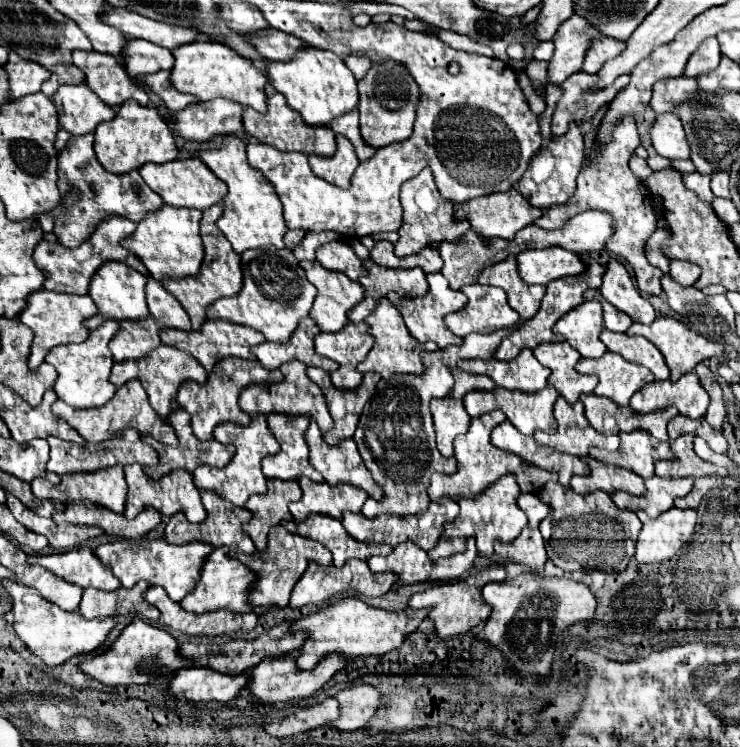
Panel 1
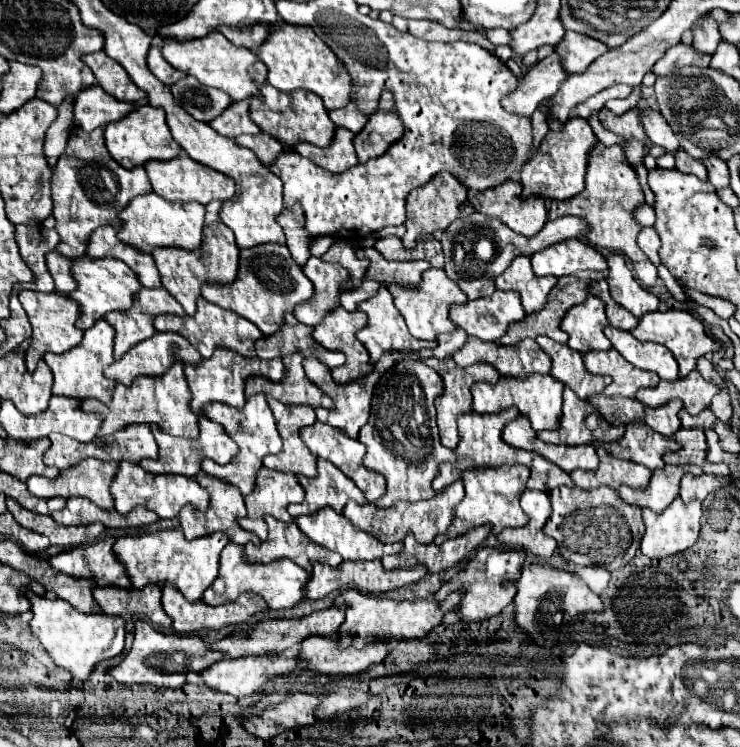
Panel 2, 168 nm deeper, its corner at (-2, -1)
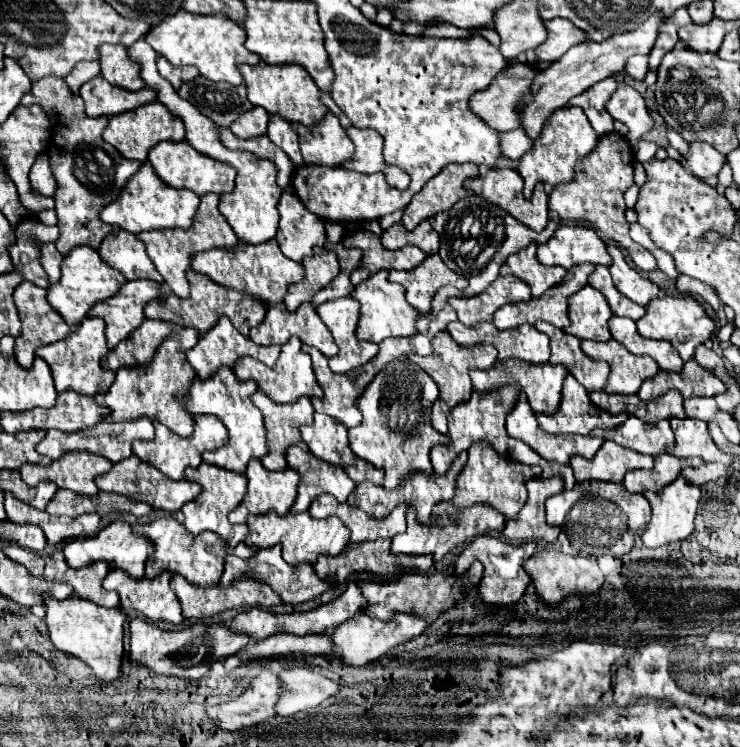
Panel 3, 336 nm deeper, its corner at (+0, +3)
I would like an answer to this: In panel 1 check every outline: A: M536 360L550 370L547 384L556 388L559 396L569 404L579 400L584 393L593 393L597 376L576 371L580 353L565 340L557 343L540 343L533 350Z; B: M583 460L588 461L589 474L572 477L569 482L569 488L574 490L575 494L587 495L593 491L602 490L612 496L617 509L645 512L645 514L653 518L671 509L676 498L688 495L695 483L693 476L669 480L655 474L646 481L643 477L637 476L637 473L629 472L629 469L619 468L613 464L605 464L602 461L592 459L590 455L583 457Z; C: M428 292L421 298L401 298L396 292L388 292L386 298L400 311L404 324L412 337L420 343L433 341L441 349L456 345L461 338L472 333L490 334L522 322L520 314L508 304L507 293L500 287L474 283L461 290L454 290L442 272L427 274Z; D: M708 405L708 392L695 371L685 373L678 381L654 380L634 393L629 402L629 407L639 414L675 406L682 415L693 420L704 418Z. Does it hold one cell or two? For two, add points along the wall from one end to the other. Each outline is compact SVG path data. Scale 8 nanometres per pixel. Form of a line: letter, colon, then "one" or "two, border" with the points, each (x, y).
A: one
B: two, border (646, 481), (646, 490), (641, 495), (630, 494), (623, 490), (616, 490), (611, 495)
C: two, border (461, 290), (467, 302), (461, 308), (448, 313), (443, 318), (445, 324), (460, 338)
D: one

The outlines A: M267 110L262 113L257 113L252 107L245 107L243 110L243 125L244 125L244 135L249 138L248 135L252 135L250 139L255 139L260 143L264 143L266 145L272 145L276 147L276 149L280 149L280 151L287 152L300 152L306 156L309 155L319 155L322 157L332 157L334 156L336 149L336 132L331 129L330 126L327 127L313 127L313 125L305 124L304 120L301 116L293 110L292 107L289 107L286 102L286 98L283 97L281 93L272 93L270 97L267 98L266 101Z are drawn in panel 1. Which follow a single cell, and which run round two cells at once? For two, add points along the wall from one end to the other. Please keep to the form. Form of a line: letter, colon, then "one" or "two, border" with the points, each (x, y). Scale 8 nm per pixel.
A: one

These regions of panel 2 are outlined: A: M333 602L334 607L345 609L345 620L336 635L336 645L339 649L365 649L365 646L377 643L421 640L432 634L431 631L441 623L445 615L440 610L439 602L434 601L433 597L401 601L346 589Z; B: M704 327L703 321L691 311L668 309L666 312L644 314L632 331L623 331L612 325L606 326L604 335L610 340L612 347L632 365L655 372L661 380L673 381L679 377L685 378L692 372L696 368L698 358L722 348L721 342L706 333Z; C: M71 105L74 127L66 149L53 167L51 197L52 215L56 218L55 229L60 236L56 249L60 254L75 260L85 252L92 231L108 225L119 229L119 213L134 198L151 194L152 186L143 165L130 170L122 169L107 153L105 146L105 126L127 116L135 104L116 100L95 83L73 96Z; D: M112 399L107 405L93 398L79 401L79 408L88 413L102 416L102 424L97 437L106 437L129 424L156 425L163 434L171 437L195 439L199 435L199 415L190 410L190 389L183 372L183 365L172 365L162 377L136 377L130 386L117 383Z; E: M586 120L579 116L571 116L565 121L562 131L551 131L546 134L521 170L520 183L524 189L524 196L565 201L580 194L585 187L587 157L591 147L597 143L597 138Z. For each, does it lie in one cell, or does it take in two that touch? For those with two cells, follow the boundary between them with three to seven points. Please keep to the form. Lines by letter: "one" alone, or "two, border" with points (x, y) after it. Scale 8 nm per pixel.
A: one
B: two, border (631, 331), (638, 339), (661, 343), (677, 363), (679, 376)
C: two, border (74, 126), (78, 126), (84, 131), (90, 131), (95, 127), (103, 129)
D: one
E: one

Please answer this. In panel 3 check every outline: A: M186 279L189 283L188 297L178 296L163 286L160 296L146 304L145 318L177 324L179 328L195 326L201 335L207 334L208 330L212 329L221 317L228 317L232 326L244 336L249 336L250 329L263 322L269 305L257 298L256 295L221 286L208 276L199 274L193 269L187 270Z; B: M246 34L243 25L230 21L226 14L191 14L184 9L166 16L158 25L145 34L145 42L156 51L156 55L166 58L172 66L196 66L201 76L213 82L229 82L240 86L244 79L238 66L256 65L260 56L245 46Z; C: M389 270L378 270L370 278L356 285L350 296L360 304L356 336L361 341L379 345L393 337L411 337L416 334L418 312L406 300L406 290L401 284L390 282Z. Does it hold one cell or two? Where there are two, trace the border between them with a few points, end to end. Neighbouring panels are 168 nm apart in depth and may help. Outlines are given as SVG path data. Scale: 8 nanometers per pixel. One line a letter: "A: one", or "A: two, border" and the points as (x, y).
A: one
B: one
C: one

